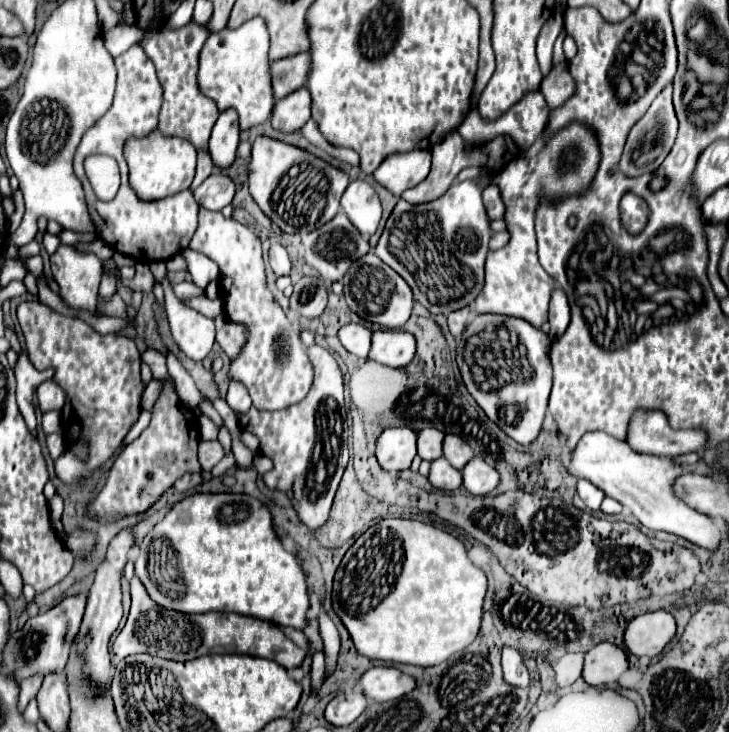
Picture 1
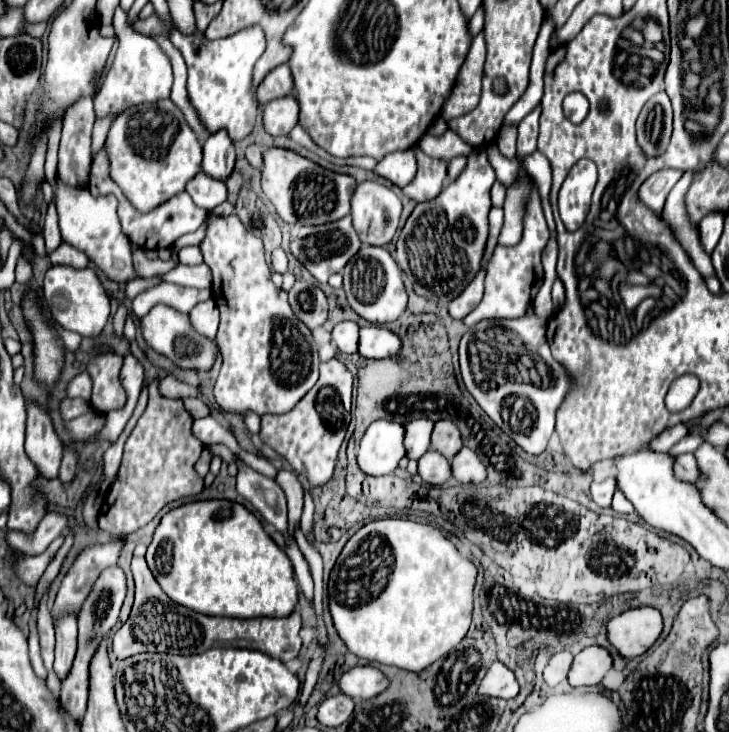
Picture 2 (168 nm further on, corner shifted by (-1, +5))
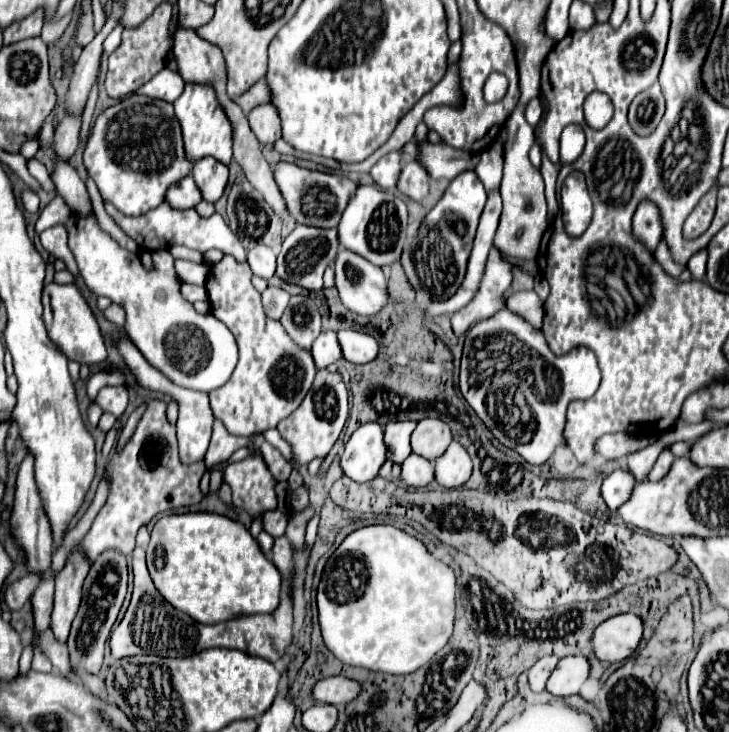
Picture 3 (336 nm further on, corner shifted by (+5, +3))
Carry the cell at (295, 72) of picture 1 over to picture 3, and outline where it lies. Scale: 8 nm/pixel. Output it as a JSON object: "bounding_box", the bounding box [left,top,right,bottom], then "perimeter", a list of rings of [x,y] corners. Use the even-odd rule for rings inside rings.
{"bounding_box":[232,79,270,115],"perimeter":[[[260,79],[258,83],[254,83],[248,91],[244,91],[240,97],[232,97],[232,101],[236,101],[236,105],[240,105],[244,109],[244,115],[248,115],[254,107],[268,103],[270,101],[270,93],[268,93],[268,85],[264,79]]]}

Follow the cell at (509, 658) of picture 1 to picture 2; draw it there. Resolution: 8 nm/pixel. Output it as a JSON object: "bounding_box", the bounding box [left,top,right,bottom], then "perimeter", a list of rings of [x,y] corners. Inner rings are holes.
{"bounding_box":[480,661,518,699],"perimeter":[[[496,661],[486,677],[482,679],[482,687],[480,687],[482,695],[488,697],[502,697],[502,699],[512,699],[518,693],[518,679],[514,675],[512,669],[508,669],[504,663]]]}

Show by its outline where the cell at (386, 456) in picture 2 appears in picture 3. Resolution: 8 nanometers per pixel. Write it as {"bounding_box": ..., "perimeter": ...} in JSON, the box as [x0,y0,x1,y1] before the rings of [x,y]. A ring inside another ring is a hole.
{"bounding_box":[340,423,386,483],"perimeter":[[[366,423],[358,427],[344,447],[340,457],[340,469],[356,483],[372,481],[382,463],[386,461],[384,431],[378,423]]]}

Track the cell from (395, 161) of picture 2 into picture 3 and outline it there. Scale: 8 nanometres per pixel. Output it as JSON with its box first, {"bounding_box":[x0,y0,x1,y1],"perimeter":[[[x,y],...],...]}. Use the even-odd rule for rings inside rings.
{"bounding_box":[370,153,400,189],"perimeter":[[[388,153],[386,157],[382,157],[370,171],[370,177],[382,187],[382,189],[390,189],[396,185],[400,175],[400,153]]]}

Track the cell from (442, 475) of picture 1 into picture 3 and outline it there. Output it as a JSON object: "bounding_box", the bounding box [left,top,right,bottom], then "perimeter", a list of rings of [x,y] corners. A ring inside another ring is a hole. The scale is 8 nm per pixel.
{"bounding_box":[402,453,434,487],"perimeter":[[[412,453],[402,463],[402,481],[410,487],[426,487],[434,481],[434,463]]]}

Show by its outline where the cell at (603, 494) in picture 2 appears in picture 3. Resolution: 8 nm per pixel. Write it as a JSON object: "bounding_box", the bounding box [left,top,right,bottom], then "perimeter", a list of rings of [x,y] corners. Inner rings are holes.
{"bounding_box":[602,469,636,511],"perimeter":[[[618,469],[604,479],[602,497],[612,511],[618,511],[618,507],[632,495],[634,487],[636,487],[636,479],[632,477],[632,473]]]}

